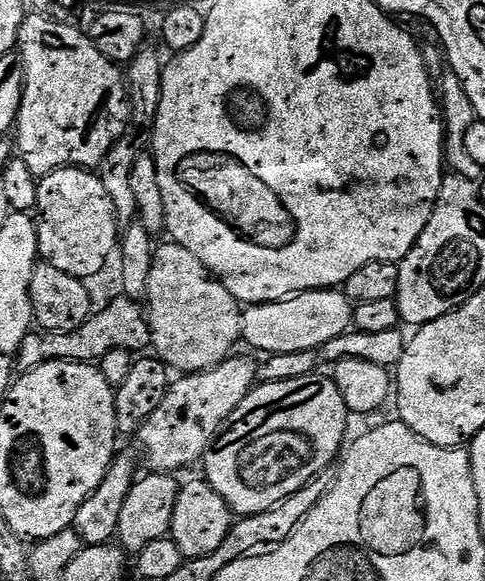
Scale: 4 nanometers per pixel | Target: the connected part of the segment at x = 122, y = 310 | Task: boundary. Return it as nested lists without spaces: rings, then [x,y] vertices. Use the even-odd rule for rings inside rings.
[[[123,295],[112,300],[104,309],[100,308],[88,318],[86,324],[75,332],[42,336],[30,333],[20,348],[17,366],[23,372],[29,372],[44,364],[47,360],[67,360],[93,364],[99,362],[111,350],[125,349],[131,353],[140,353],[151,346],[152,331],[141,304]]]

